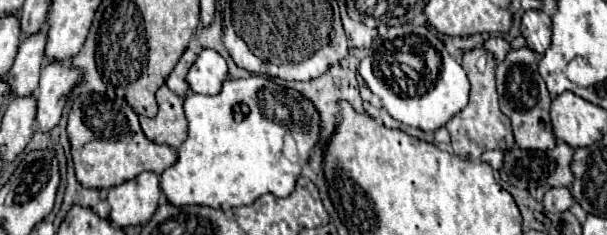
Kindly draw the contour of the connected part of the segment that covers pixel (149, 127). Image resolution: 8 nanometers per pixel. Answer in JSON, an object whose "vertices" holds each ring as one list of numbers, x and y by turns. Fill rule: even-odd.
{"vertices":[[162,86,156,92,156,100,158,100,160,110,156,118,146,118,146,116,140,118,142,132,154,144,166,144,172,148,180,148,180,144,188,136,188,122,182,110,184,98,170,92,168,86]]}

